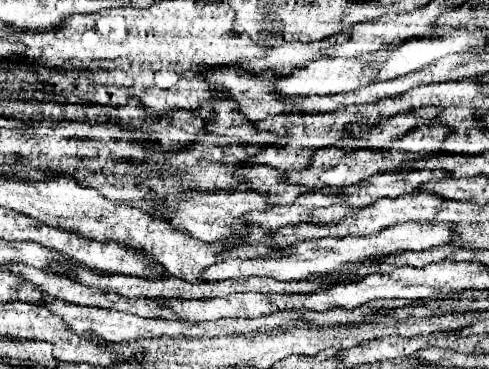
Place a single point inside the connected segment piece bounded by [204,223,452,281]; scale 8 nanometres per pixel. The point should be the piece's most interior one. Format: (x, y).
(323, 256)

